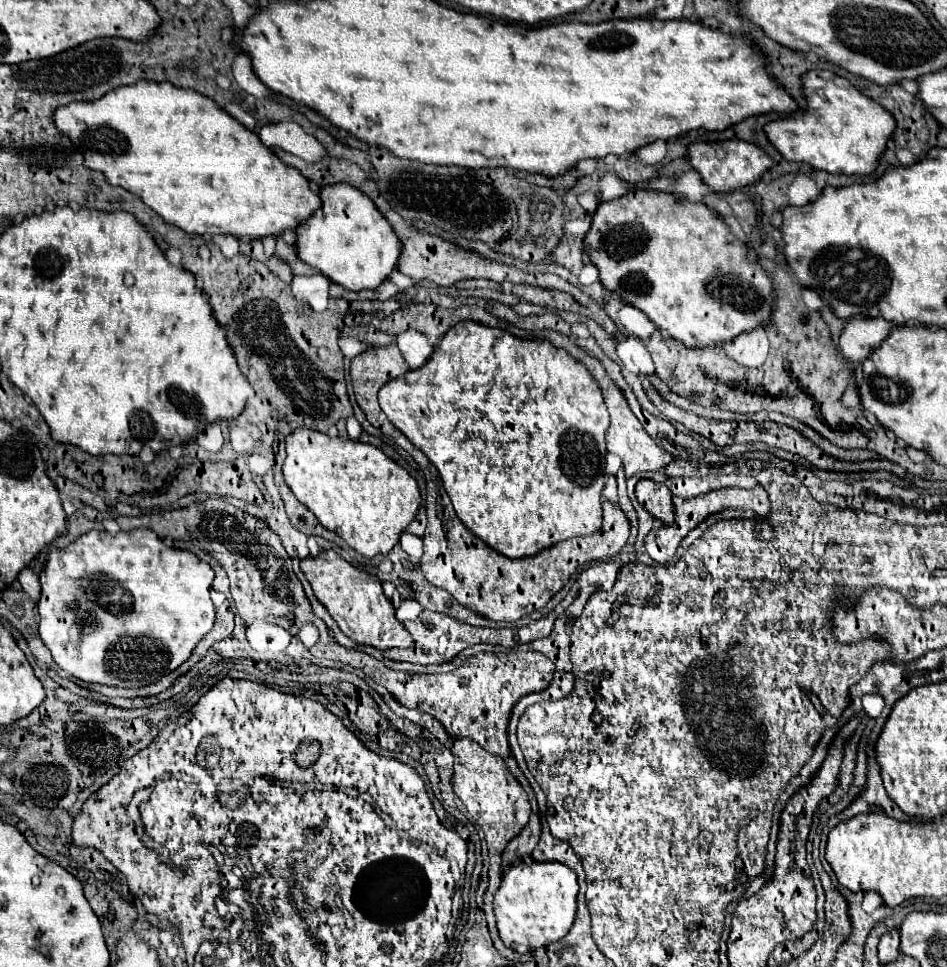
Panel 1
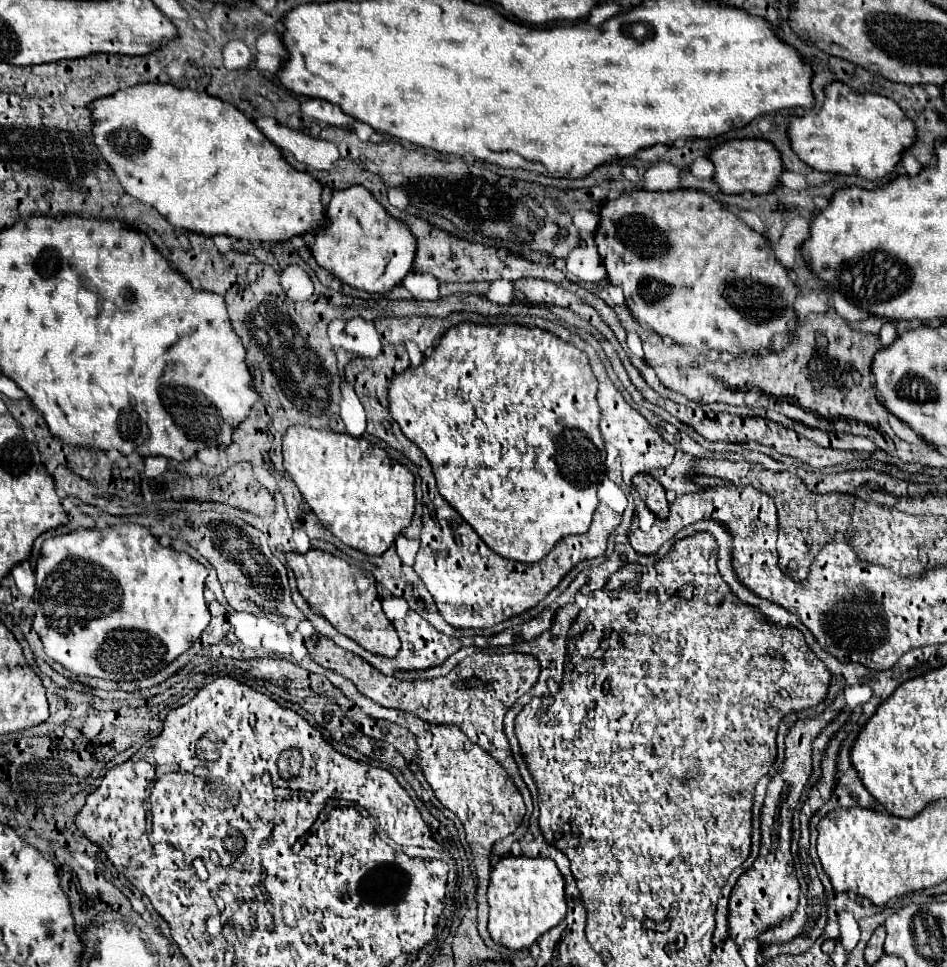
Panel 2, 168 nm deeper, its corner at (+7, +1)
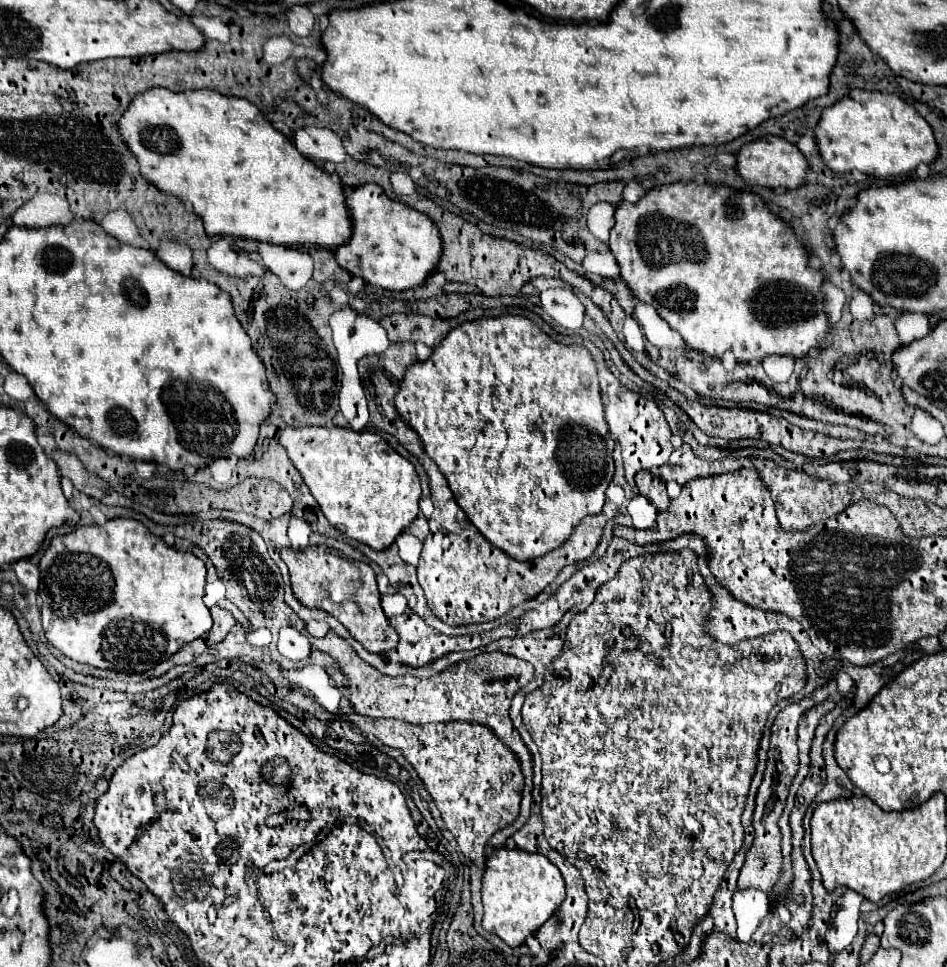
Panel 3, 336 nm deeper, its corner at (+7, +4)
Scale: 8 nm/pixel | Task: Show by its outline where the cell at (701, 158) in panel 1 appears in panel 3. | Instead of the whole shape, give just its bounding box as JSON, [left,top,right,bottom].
[736,136,808,190]

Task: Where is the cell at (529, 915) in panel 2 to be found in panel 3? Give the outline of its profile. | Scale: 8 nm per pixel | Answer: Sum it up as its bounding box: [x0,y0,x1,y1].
[482,848,564,948]

